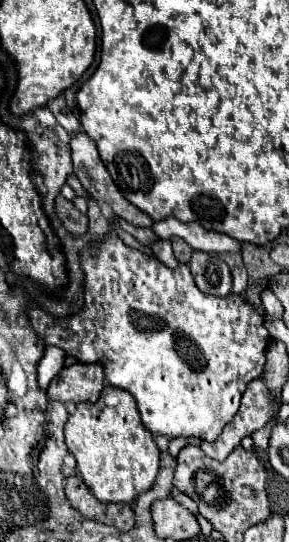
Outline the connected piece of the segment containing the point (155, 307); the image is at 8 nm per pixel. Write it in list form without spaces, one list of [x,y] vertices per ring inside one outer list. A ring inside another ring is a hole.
[[[111,234],[109,238],[105,238],[101,244],[95,244],[87,250],[81,252],[81,268],[85,272],[85,308],[81,310],[81,314],[75,314],[73,318],[63,318],[63,320],[57,320],[49,314],[45,314],[43,310],[37,308],[37,304],[31,304],[31,310],[29,310],[29,318],[31,318],[31,324],[33,328],[37,330],[39,336],[43,336],[43,340],[47,344],[55,344],[59,348],[63,348],[67,352],[67,356],[75,356],[77,360],[81,362],[103,362],[105,364],[105,376],[107,380],[113,384],[113,386],[119,386],[121,390],[127,390],[135,400],[137,400],[137,408],[141,412],[141,420],[145,424],[145,428],[153,434],[163,434],[167,438],[177,438],[177,436],[195,436],[195,438],[201,438],[201,440],[207,440],[207,442],[215,442],[221,434],[221,430],[225,428],[225,424],[231,422],[231,418],[235,416],[235,412],[239,410],[239,402],[241,402],[241,396],[243,392],[247,390],[249,382],[253,382],[257,376],[261,376],[263,372],[263,364],[265,364],[265,348],[269,346],[271,342],[271,336],[263,324],[263,316],[255,310],[255,306],[251,306],[247,300],[243,300],[243,296],[237,296],[237,294],[229,294],[225,298],[221,296],[211,296],[211,294],[205,294],[197,288],[191,272],[189,272],[189,266],[187,264],[179,264],[177,268],[167,268],[165,264],[161,264],[159,260],[123,244],[123,240],[115,234]],[[99,304],[99,312],[95,314],[87,314],[89,308],[93,310],[93,306]],[[95,316],[107,316],[103,318],[103,322],[95,324],[95,340],[91,342],[91,322],[89,318],[95,318]]]

